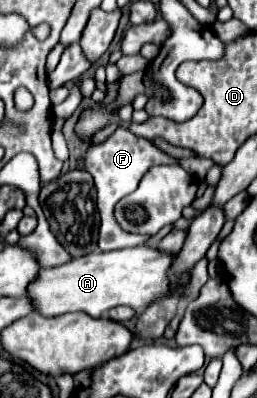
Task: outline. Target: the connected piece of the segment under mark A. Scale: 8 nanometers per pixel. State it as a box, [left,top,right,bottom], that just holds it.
[27,247,173,317]

